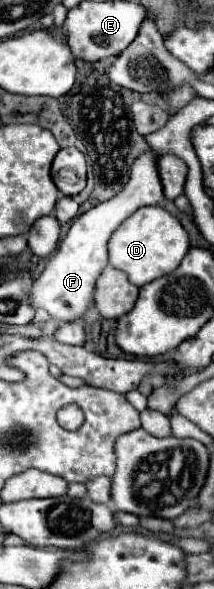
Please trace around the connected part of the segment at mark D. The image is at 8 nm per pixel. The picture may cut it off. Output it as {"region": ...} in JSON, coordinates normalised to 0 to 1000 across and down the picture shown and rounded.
{"region":[[[743,348],[640,355],[509,406],[509,447],[537,457],[584,460],[603,467],[603,477],[621,477],[621,484],[640,487],[706,480],[752,467],[808,463],[874,426],[883,399],[855,389],[846,375]]]}

